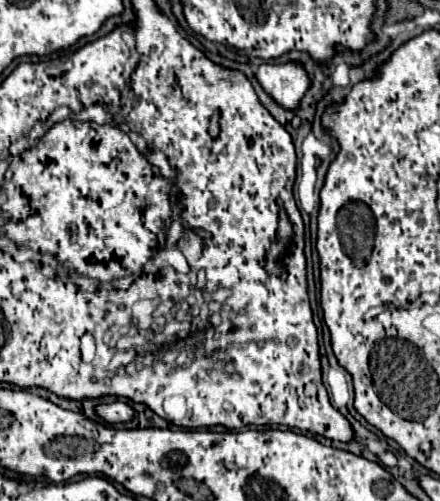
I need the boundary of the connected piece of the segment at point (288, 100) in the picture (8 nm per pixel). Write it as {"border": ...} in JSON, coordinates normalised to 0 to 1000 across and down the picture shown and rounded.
{"border":[[[600,124],[582,140],[582,160],[605,188],[645,220],[677,220],[691,184],[705,172],[705,156],[677,128],[614,128]]]}

